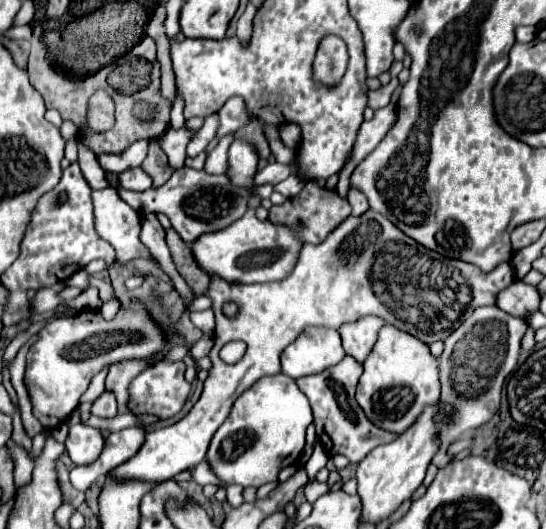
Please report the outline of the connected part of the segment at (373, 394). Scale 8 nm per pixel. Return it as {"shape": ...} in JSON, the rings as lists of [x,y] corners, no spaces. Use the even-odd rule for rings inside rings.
{"shape":[[[385,325],[379,331],[379,341],[375,343],[371,355],[363,363],[363,375],[357,385],[357,403],[365,411],[365,415],[371,419],[381,429],[393,431],[393,433],[403,433],[407,427],[415,423],[415,419],[423,413],[425,405],[435,405],[439,401],[439,375],[437,375],[437,359],[429,353],[429,347],[415,339],[413,335],[399,331],[393,325]]]}

